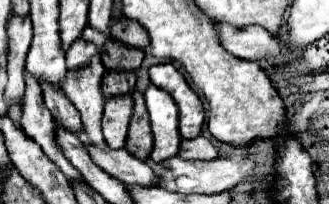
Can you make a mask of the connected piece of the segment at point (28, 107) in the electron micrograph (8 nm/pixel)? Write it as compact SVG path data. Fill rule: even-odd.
M26 76L26 100L22 100L22 128L42 152L62 170L68 182L84 182L82 174L68 162L56 140L56 124L42 104L42 90Z

